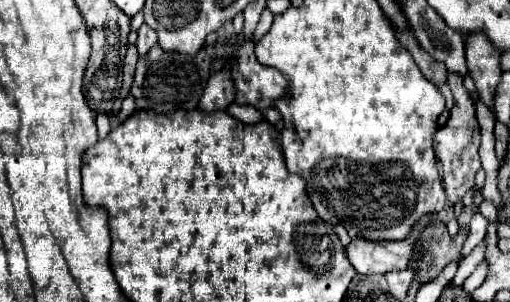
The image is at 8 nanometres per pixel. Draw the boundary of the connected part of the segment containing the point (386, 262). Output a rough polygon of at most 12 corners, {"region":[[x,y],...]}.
{"region":[[434,214],[418,220],[402,242],[348,246],[348,258],[360,274],[406,270],[420,232]]}

